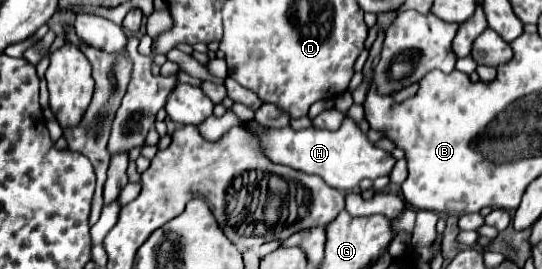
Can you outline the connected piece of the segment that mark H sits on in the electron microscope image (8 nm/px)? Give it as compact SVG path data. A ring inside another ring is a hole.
M350 116L344 118L338 130L318 130L310 126L310 128L296 132L290 126L280 128L280 130L272 128L272 130L266 130L264 136L260 136L260 142L264 146L266 156L272 162L302 170L306 174L316 174L328 186L340 192L356 188L364 178L376 180L380 176L388 176L396 164L394 156L378 148L374 142L370 142L368 136L360 130L358 122L352 120Z

